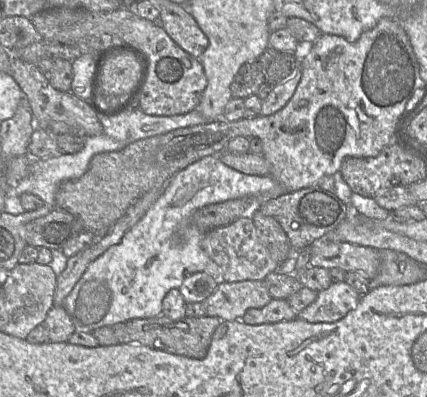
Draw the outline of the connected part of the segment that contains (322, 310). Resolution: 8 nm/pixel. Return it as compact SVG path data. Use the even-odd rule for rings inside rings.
M346 282L332 283L318 292L317 298L297 314L297 318L310 323L332 323L344 318L356 308L361 295Z

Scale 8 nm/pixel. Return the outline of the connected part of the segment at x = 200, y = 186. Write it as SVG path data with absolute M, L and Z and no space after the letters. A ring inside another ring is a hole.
M218 155L204 157L176 173L164 193L146 214L128 230L121 241L92 261L72 291L65 298L63 307L69 314L77 332L92 333L94 330L135 318L154 318L162 315L162 301L172 289L179 289L186 276L204 272L219 281L222 269L202 248L202 232L192 220L194 212L204 206L237 198L268 199L265 194L276 186L270 176L247 175L226 166Z

